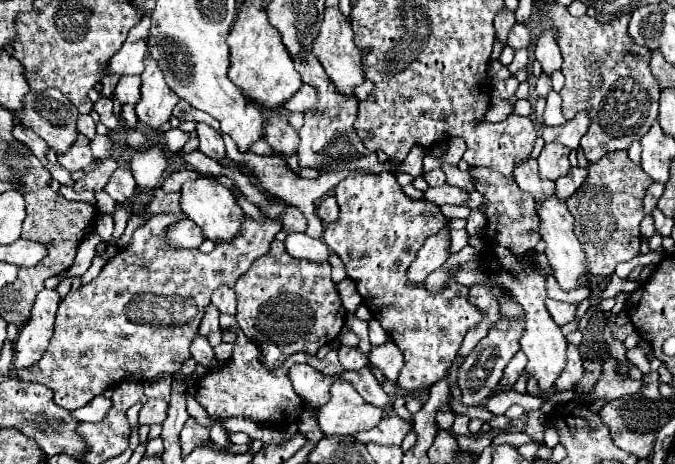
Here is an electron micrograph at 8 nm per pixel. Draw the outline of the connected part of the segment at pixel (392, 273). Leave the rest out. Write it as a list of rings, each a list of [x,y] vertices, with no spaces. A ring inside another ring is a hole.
[[[387,171],[379,175],[353,173],[335,187],[335,197],[341,209],[339,219],[325,227],[323,241],[341,257],[363,303],[405,355],[405,367],[397,379],[399,387],[407,393],[429,389],[445,377],[465,333],[481,321],[481,309],[469,305],[469,287],[459,285],[455,279],[459,267],[449,269],[449,283],[437,295],[429,293],[425,283],[409,285],[407,269],[413,257],[417,257],[423,241],[437,233],[447,219],[435,203],[407,197],[395,175]]]

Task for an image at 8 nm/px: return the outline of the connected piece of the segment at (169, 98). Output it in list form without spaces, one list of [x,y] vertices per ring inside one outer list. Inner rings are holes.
[[[149,53],[145,55],[145,71],[141,73],[141,101],[137,103],[135,111],[143,125],[147,125],[151,131],[151,137],[157,137],[159,125],[169,121],[173,107],[179,103],[177,93],[173,89],[169,91],[169,85],[165,81],[165,73],[161,73],[161,67]]]

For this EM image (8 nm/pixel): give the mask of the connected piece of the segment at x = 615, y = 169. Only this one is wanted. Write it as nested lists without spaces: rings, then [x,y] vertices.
[[[627,151],[607,153],[601,161],[589,163],[587,171],[589,171],[587,181],[573,193],[571,199],[567,199],[567,207],[569,207],[571,215],[575,217],[575,235],[581,239],[583,245],[587,241],[585,251],[589,255],[589,273],[595,276],[609,277],[615,271],[613,263],[629,261],[629,259],[633,259],[635,255],[640,253],[639,221],[643,221],[643,217],[645,217],[645,213],[643,213],[643,199],[645,199],[647,187],[653,181],[649,177],[645,177],[643,169],[639,165],[635,165],[627,157]]]

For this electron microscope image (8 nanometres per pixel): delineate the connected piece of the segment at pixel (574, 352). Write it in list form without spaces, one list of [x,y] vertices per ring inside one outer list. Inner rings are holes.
[[[569,345],[567,347],[567,359],[569,359],[569,363],[567,363],[565,371],[555,381],[555,391],[573,391],[575,385],[577,385],[577,381],[581,379],[581,373],[585,371],[583,369],[583,357],[581,357],[579,347]]]

